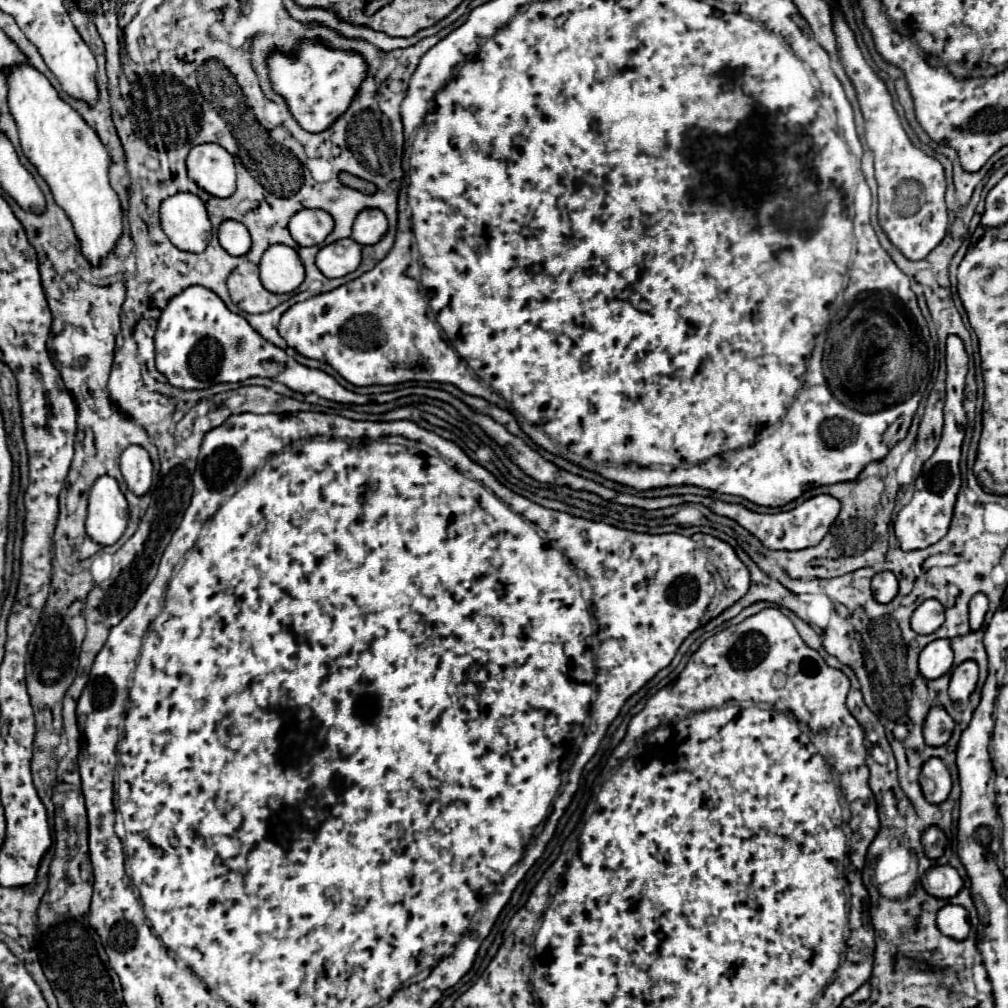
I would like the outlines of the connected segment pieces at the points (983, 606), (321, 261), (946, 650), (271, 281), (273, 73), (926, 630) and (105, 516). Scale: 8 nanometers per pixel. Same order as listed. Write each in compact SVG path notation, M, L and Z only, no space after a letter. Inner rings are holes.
M976 594L970 600L970 630L980 630L982 628L986 610L988 610L988 598L984 594Z
M344 238L324 246L316 256L316 266L326 278L340 278L354 272L360 264L360 244Z
M934 640L922 652L918 660L918 670L924 678L936 680L950 672L954 662L954 654L948 640Z
M284 244L270 246L264 252L258 268L264 288L276 294L294 292L304 280L304 264L298 252Z
M318 40L300 42L294 56L282 56L280 52L272 54L268 66L274 90L288 102L292 116L308 132L328 130L334 120L348 110L362 78L366 78L366 62L362 62L362 56L326 48Z
M930 598L916 608L912 616L912 630L916 634L932 634L942 626L942 622L944 622L944 608L938 600Z
M100 476L88 502L86 532L100 546L110 546L120 540L128 524L128 504L112 476Z

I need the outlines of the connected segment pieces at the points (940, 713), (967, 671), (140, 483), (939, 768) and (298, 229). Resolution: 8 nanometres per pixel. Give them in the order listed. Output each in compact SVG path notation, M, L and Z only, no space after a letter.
M942 706L930 710L924 722L924 740L928 746L944 746L954 730L954 720L948 716Z
M968 660L968 662L962 662L960 666L956 666L954 672L952 672L952 678L950 678L950 688L948 688L952 702L954 704L966 702L970 698L970 694L974 692L976 682L978 682L976 662Z
M128 446L120 458L120 470L128 484L128 490L136 496L144 496L152 484L152 462L142 446Z
M930 758L920 774L920 786L924 792L924 798L930 804L942 804L950 790L952 790L952 778L948 774L946 764L940 758Z
M304 208L290 220L290 234L298 246L316 246L334 230L334 218L320 208Z

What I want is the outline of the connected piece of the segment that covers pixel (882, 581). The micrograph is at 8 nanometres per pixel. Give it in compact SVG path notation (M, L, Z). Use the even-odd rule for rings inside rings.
M880 572L872 578L874 598L882 604L888 604L898 594L898 580L892 572Z

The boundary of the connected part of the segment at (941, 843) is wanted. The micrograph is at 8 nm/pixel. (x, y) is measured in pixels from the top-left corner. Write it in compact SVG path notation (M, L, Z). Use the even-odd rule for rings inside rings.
M936 826L928 828L928 830L922 834L922 846L924 846L926 856L928 856L930 860L940 858L940 856L944 854L944 846L946 846L946 836L944 836L944 832L942 832L940 828L936 828Z

